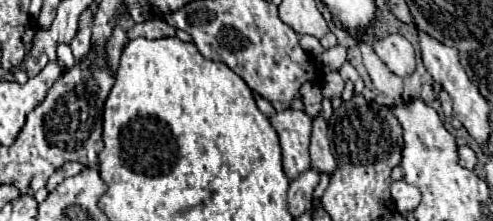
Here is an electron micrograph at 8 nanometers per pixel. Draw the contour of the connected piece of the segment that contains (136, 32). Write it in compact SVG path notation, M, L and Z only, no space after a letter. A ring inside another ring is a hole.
M148 18L146 22L140 22L140 24L134 24L130 30L128 30L128 38L134 40L134 38L148 38L148 40L156 40L156 38L168 38L168 36L176 36L176 28L168 26L162 18Z

